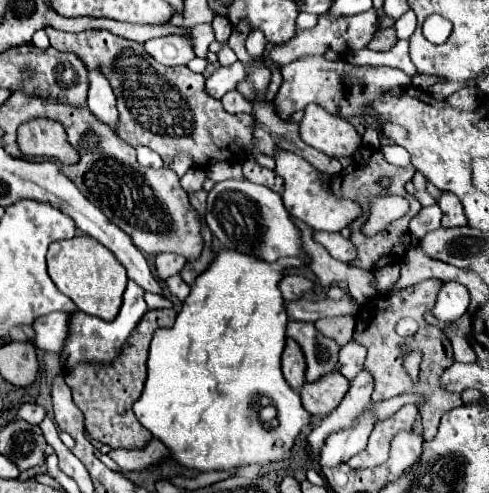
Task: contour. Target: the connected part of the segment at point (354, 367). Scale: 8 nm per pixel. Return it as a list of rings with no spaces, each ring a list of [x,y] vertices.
[[[349,339],[349,343],[343,345],[339,353],[339,371],[351,381],[363,369],[363,361],[365,361],[365,349],[359,347],[359,343],[355,343],[353,339]]]

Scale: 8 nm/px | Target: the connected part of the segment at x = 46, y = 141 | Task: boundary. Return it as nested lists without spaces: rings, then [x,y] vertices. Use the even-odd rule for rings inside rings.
[[[31,119],[17,131],[17,143],[24,156],[48,157],[64,165],[79,161],[79,152],[67,141],[64,127],[53,119]]]

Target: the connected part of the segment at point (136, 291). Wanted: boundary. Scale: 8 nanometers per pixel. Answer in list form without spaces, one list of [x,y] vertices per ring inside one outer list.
[[[129,281],[127,289],[125,289],[125,295],[123,295],[123,305],[121,305],[121,311],[119,315],[113,319],[113,321],[103,321],[103,319],[95,319],[95,317],[89,317],[81,311],[73,313],[71,317],[71,335],[69,335],[69,341],[63,349],[63,353],[59,355],[59,361],[65,365],[67,371],[73,371],[75,365],[83,359],[87,361],[113,361],[119,351],[123,349],[127,337],[131,335],[131,331],[135,329],[135,325],[139,323],[139,319],[147,313],[147,303],[143,299],[145,295],[145,289],[141,289],[139,285],[135,285],[135,281]]]

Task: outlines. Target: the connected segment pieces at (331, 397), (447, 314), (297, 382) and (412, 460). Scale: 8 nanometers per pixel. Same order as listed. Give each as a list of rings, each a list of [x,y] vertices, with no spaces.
[[[333,371],[317,383],[305,383],[301,389],[301,401],[311,415],[323,417],[341,403],[347,391],[349,381],[339,371]]]
[[[449,281],[449,283],[445,283],[441,287],[437,303],[431,309],[431,313],[439,321],[449,323],[449,321],[457,321],[467,311],[467,307],[469,307],[469,291],[467,291],[467,287],[463,287],[461,283]]]
[[[291,337],[287,339],[287,345],[283,351],[281,371],[293,389],[299,389],[305,383],[305,357],[301,347]]]
[[[403,431],[393,437],[391,453],[389,453],[389,469],[393,477],[403,475],[411,465],[417,463],[421,455],[421,443],[423,437],[413,431]]]

